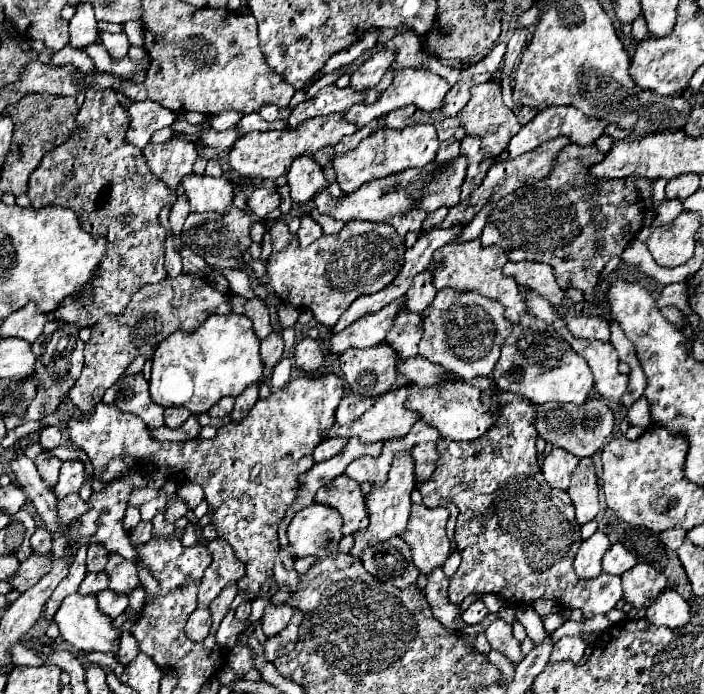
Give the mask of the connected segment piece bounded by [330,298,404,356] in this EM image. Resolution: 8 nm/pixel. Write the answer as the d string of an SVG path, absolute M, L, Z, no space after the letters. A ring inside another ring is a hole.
M404 298L384 306L376 314L368 314L368 316L356 320L346 330L332 334L330 352L340 356L342 352L346 352L350 348L370 348L370 346L382 344L388 328L392 328L392 320L396 318L396 312L400 312L402 306L404 306Z

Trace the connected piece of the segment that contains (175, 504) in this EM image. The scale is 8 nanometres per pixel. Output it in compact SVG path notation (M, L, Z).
M174 494L170 498L169 506L164 513L165 521L174 524L179 518L186 516L186 512L188 512L188 504Z

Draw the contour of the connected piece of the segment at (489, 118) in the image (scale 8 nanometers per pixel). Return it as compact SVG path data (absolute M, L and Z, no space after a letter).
M482 82L470 88L470 102L466 104L466 108L460 112L460 124L466 128L466 132L470 136L480 136L482 138L482 148L484 152L492 154L494 158L500 156L500 152L508 146L508 140L518 134L518 130L522 128L518 122L518 116L506 108L506 104L502 102L502 90L498 82Z

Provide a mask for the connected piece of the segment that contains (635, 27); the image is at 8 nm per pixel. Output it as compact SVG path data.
M638 16L634 22L632 22L632 36L634 36L634 40L642 40L642 38L646 38L648 36L648 28L646 28L646 20L642 18L642 16Z

